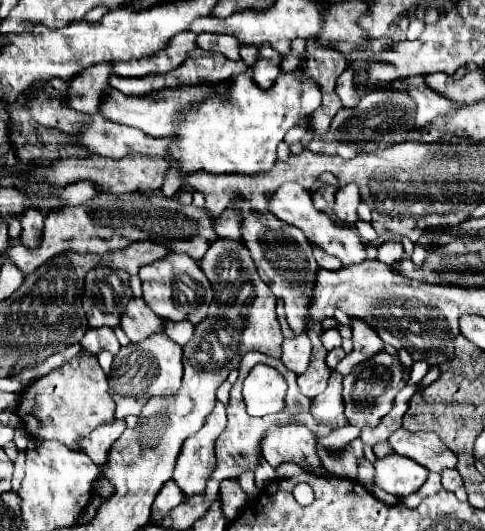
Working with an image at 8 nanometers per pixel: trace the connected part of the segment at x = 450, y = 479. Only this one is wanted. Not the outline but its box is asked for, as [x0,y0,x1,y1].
[441,470,463,492]

